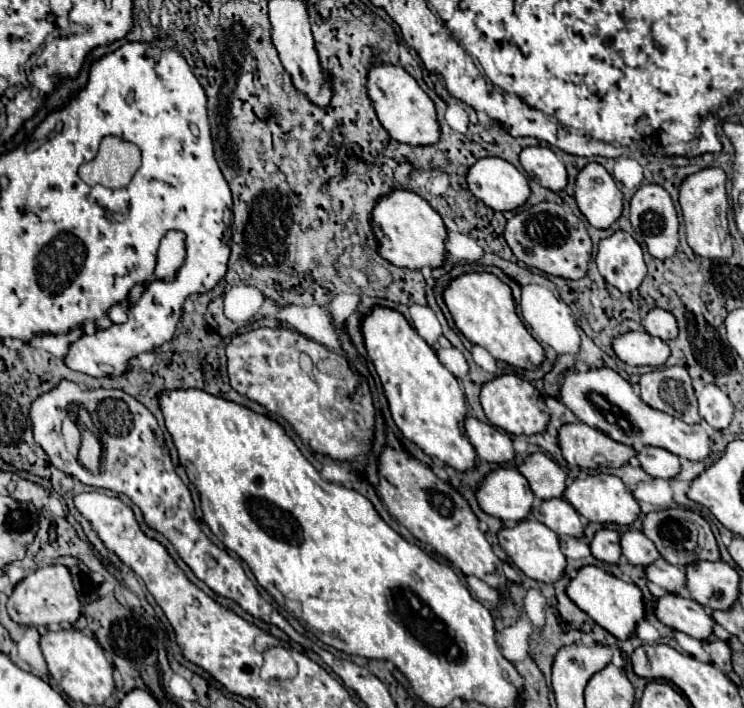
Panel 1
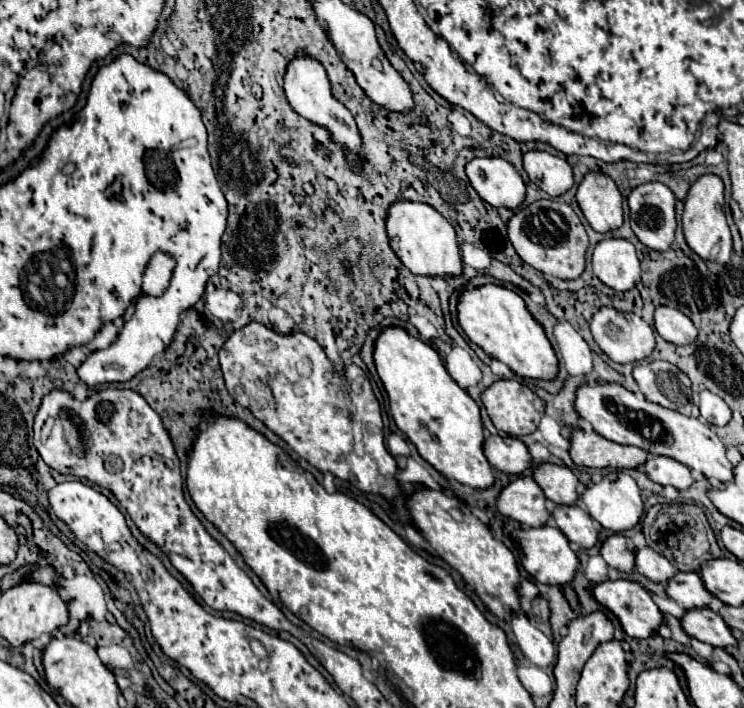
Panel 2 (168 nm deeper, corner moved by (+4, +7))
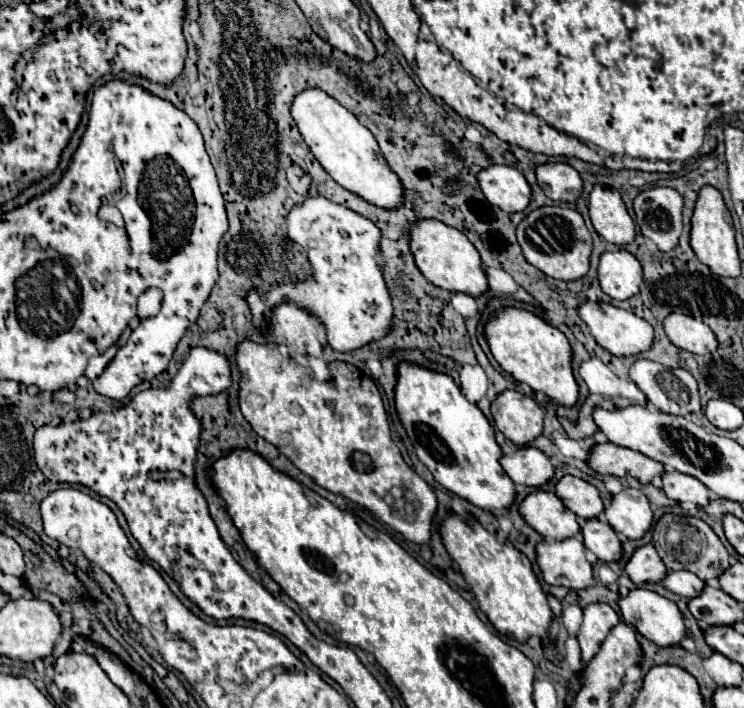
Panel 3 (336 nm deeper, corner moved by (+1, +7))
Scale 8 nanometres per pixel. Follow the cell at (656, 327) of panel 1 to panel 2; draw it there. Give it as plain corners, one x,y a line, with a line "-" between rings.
658,306
654,312
656,332
674,344
690,344
696,338
696,326
688,316
670,306

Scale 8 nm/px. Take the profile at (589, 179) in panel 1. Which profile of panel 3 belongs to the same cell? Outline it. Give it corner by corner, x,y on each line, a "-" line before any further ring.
595,186
589,196
589,214
603,240
615,246
627,246
635,240
635,224
617,190

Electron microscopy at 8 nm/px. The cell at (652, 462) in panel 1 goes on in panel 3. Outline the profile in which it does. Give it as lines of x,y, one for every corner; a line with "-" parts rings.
665,472
663,476
663,492
667,498
675,502
693,502
697,506
707,506
709,504
709,488
695,480
693,476
683,476
681,472

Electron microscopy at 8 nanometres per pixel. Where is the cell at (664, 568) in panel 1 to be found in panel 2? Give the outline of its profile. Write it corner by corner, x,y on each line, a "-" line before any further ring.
676,572
674,578
666,582
666,594
678,602
684,610
704,608
708,606
712,594
704,588
700,576
696,572

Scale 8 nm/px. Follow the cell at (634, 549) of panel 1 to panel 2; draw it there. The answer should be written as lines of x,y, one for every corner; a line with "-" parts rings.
650,546
636,550
636,570
640,574
644,574
646,578
660,582
660,584
668,582
676,574
674,566
662,554
652,550

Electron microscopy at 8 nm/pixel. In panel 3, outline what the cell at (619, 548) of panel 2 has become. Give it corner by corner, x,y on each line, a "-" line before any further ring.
647,544
633,552
631,560
625,566
625,572
637,586
647,584
647,582
659,584
667,576
667,566
659,558
653,544

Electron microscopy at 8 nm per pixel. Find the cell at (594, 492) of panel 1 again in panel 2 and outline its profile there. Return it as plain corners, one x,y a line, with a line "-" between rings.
610,472
606,474
598,484
590,482
582,494
580,494
582,504
586,506
590,518
594,518
602,528
612,530
612,532
624,532
630,530
632,526
638,524
642,512
644,512
644,504
642,504
642,496
640,496
640,488
634,482
632,476
628,476
626,472

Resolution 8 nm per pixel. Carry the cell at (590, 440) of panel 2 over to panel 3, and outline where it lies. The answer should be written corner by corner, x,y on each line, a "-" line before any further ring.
611,442
595,444
587,462
599,474
609,474
617,478
633,476
641,484
651,484
655,476
661,476
665,472
661,462
643,456
641,452
615,446

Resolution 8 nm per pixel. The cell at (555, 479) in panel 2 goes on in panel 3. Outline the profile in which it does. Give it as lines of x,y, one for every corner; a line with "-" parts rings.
563,476
555,486
555,494
569,510
573,510
583,520
597,518
605,510
599,490
575,476

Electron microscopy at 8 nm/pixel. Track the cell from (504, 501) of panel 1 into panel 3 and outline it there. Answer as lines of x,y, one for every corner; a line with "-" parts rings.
535,490
521,504
527,524
547,540
567,540
581,532
577,516
557,498
555,492

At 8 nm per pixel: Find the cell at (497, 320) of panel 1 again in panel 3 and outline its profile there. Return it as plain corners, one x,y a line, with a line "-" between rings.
503,308
485,326
485,336
495,360
517,382
529,384
535,392
543,392
561,406
569,408
577,404
579,386
573,376
573,350
563,332
527,310

